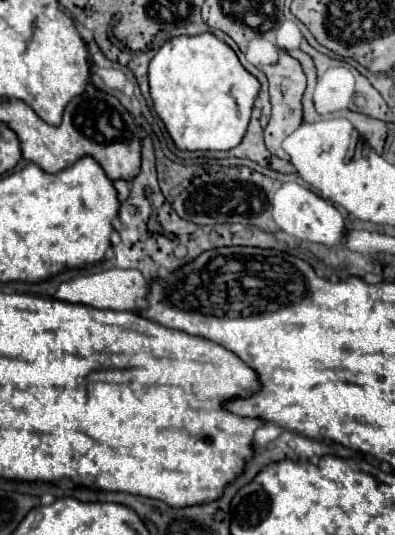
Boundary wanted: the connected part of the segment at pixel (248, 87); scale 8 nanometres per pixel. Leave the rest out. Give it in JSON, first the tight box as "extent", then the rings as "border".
{"extent":[148,33,260,151],"border":[[[212,33],[166,41],[150,61],[148,81],[158,117],[164,121],[174,145],[184,151],[228,151],[240,145],[260,91],[258,79]]]}

